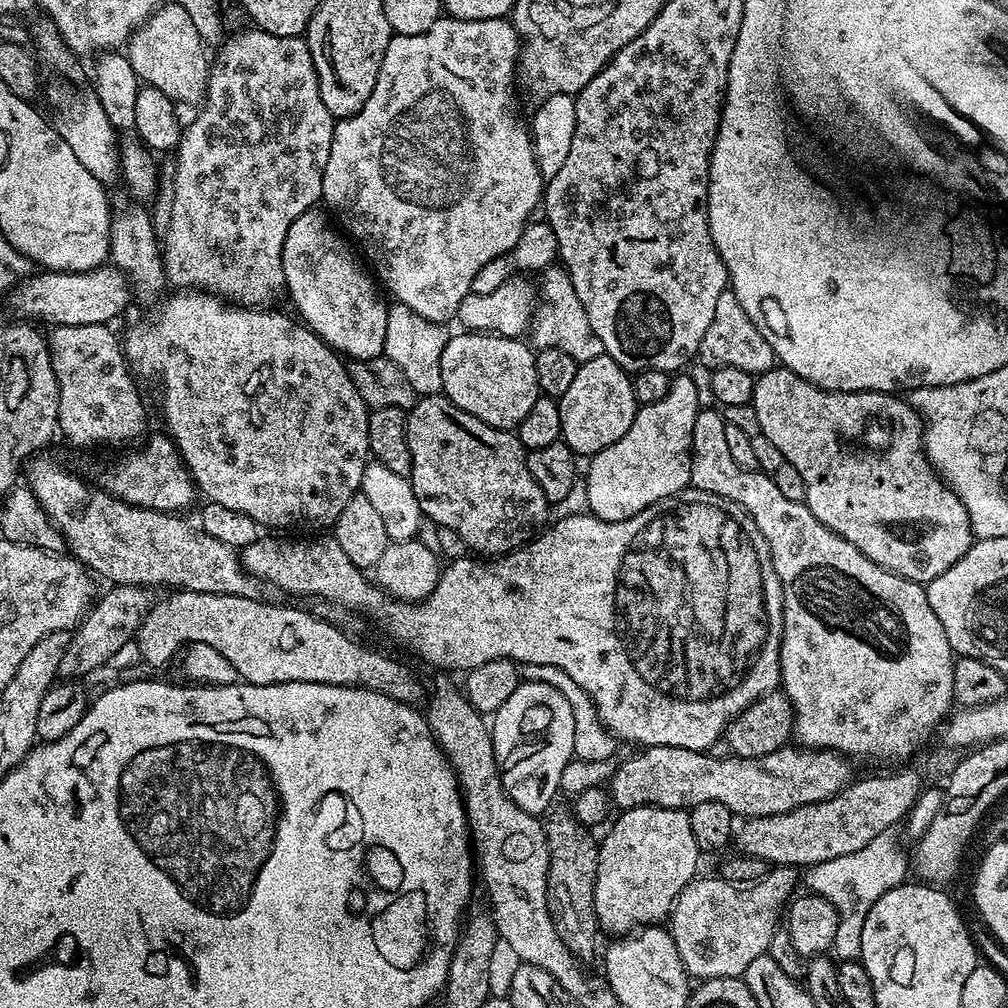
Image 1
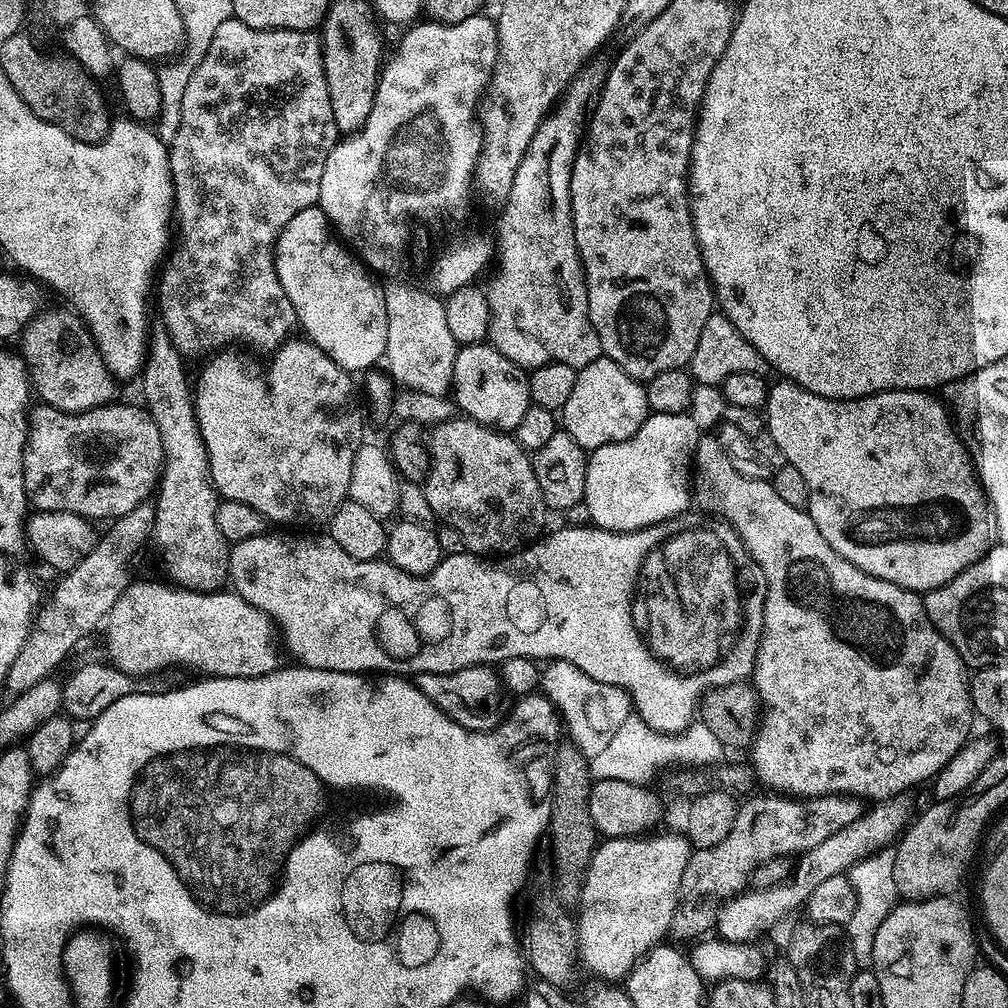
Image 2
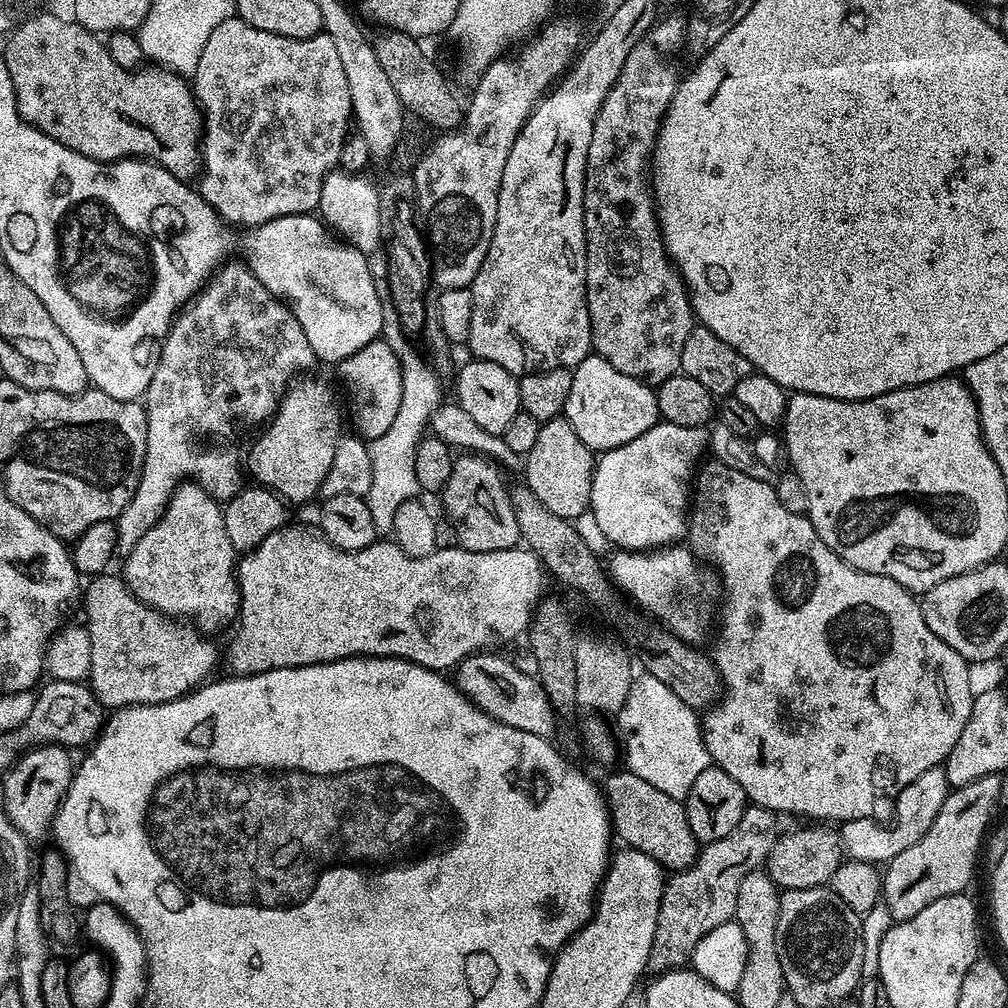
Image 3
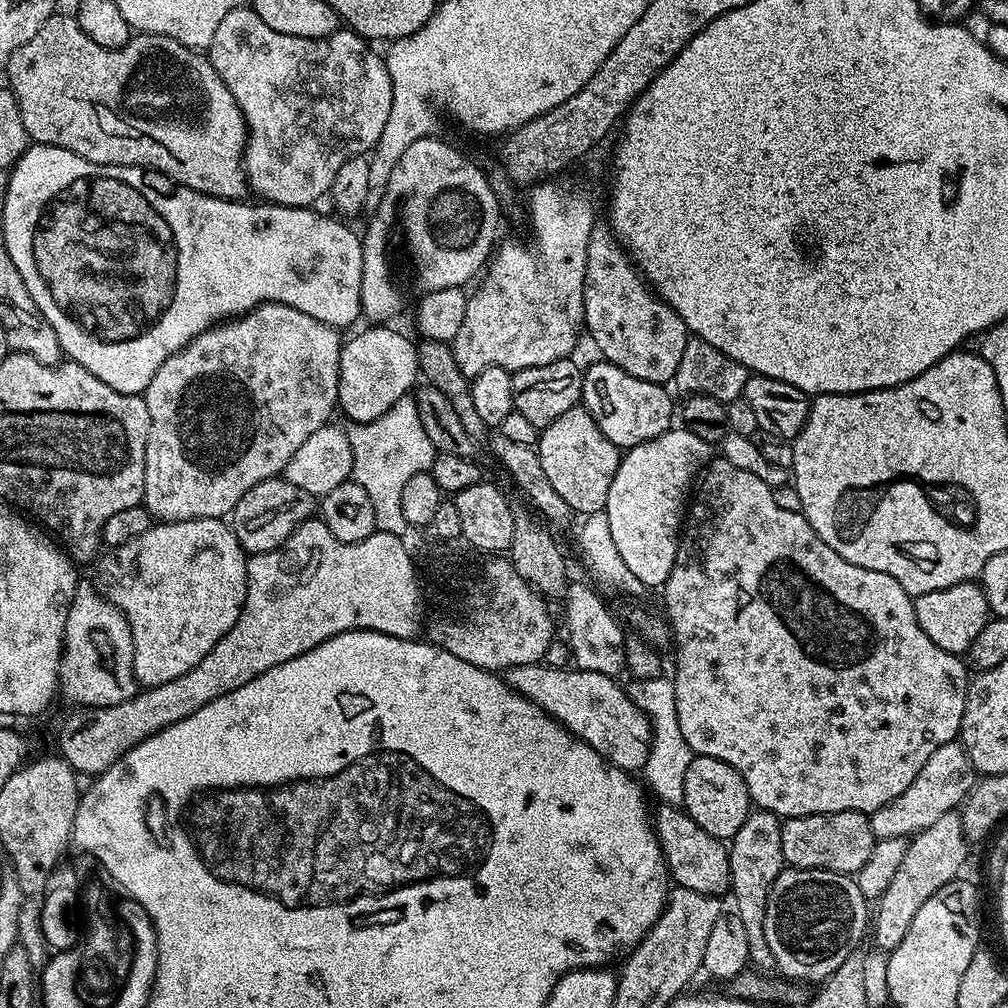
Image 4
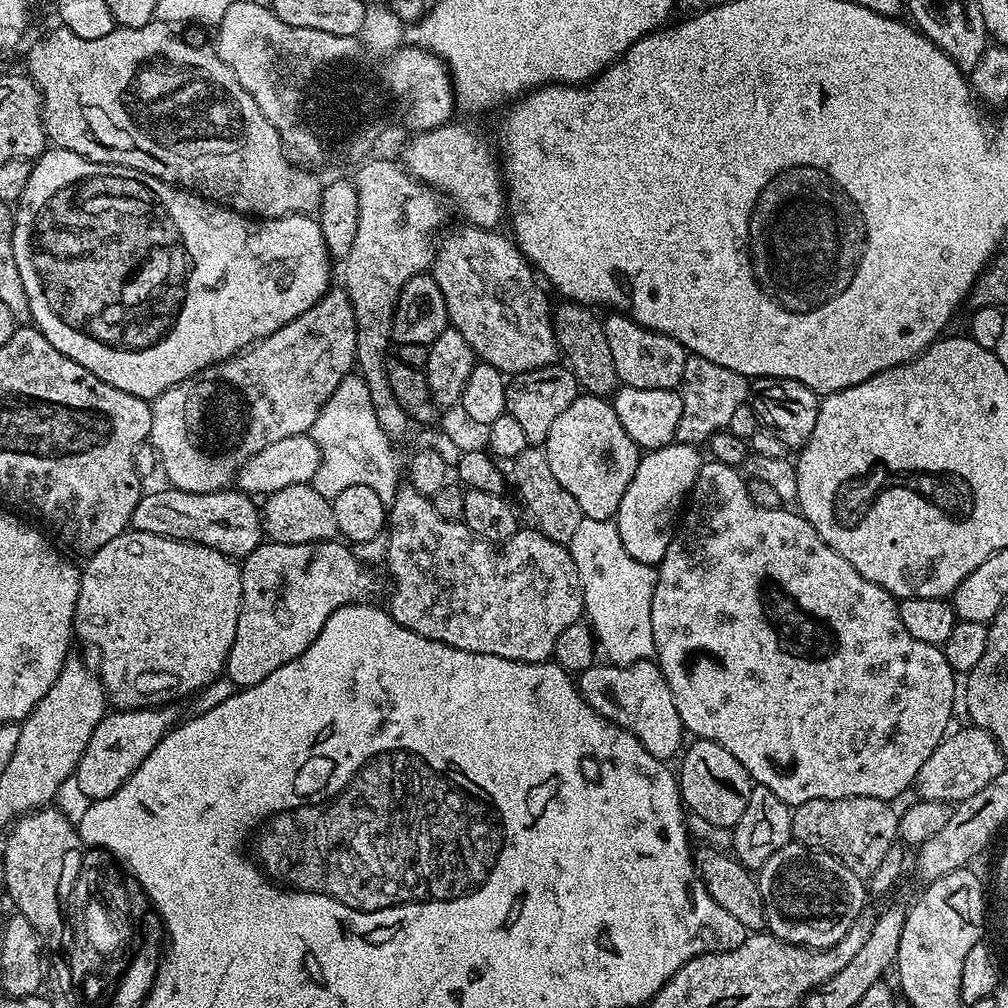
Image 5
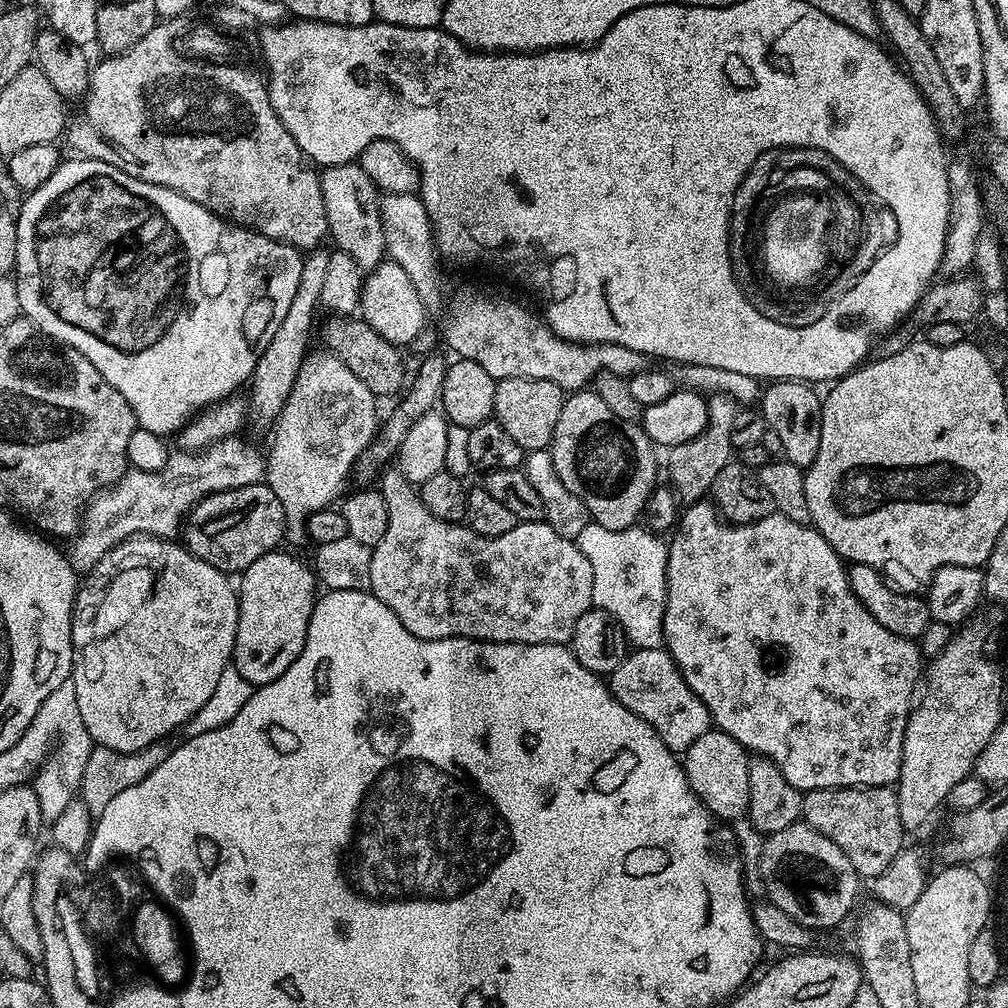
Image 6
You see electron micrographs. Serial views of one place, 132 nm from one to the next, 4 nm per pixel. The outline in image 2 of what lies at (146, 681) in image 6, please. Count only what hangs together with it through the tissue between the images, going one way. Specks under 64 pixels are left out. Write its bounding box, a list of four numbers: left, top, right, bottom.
[138,322,230,592]

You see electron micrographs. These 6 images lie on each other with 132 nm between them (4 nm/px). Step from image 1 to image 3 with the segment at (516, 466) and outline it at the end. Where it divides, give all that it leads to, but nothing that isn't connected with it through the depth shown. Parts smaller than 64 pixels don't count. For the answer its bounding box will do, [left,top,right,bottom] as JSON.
[442,454,521,552]

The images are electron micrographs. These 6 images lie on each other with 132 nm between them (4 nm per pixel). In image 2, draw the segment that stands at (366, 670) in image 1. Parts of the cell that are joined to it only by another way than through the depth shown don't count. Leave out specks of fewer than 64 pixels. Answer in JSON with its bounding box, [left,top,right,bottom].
[102,580,506,732]

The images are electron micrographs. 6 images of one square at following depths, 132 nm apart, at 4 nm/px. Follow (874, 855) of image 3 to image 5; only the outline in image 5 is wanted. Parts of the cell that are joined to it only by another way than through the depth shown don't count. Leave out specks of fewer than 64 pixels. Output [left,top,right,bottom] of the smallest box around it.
[914,726,1006,806]

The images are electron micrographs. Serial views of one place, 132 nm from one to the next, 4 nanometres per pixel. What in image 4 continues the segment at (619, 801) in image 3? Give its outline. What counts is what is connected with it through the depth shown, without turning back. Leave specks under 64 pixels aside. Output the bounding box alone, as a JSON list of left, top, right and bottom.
[654,803,730,895]

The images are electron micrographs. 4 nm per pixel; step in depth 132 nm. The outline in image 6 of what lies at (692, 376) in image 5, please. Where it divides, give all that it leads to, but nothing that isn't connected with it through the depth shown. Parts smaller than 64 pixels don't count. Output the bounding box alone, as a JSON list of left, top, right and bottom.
[667,394,738,505]

